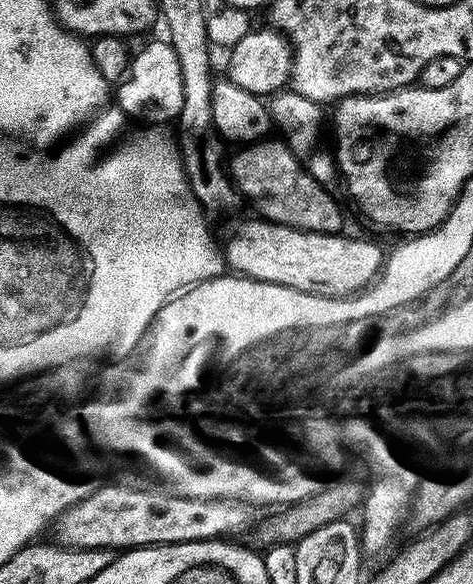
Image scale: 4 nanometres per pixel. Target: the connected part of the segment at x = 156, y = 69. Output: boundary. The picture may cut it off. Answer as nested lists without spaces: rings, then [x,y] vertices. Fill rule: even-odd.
[[[166,40],[151,41],[138,54],[132,56],[129,72],[118,82],[118,108],[127,114],[128,118],[139,123],[159,123],[155,121],[174,122],[181,111],[183,84],[181,83],[181,63],[177,63],[177,55]]]

